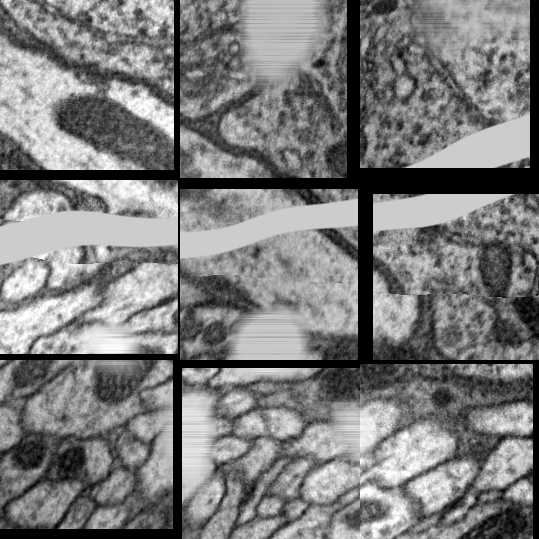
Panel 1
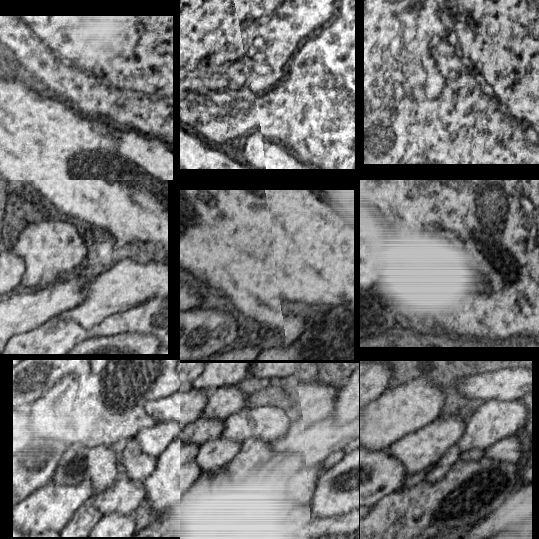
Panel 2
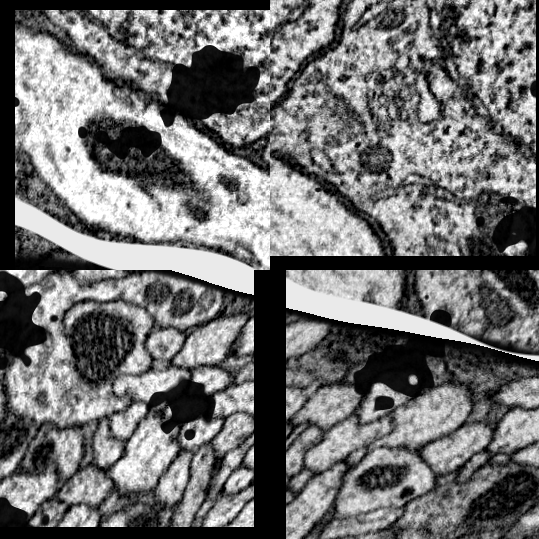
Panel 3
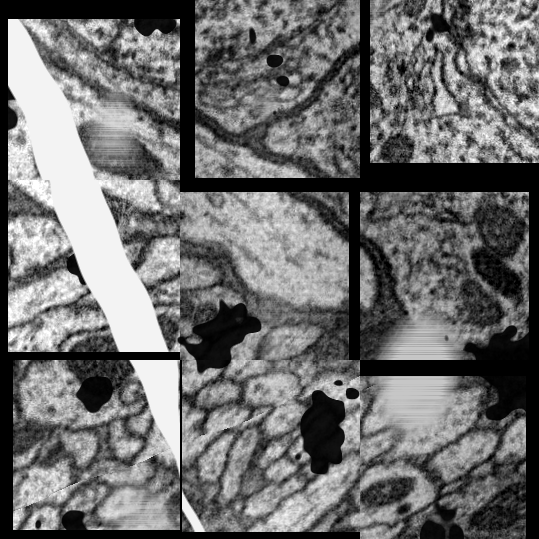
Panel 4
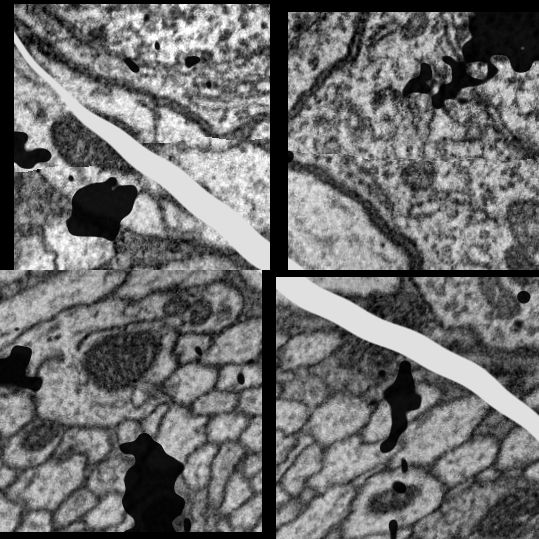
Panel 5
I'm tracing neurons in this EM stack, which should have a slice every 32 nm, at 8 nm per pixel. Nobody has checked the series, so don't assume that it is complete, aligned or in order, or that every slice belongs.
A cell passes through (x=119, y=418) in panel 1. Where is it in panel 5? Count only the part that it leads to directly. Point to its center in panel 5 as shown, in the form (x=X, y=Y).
(x=95, y=391)

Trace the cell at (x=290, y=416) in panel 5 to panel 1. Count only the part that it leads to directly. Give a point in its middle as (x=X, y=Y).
(x=280, y=424)

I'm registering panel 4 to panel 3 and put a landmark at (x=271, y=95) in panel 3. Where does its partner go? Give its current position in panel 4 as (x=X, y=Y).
(x=299, y=97)

